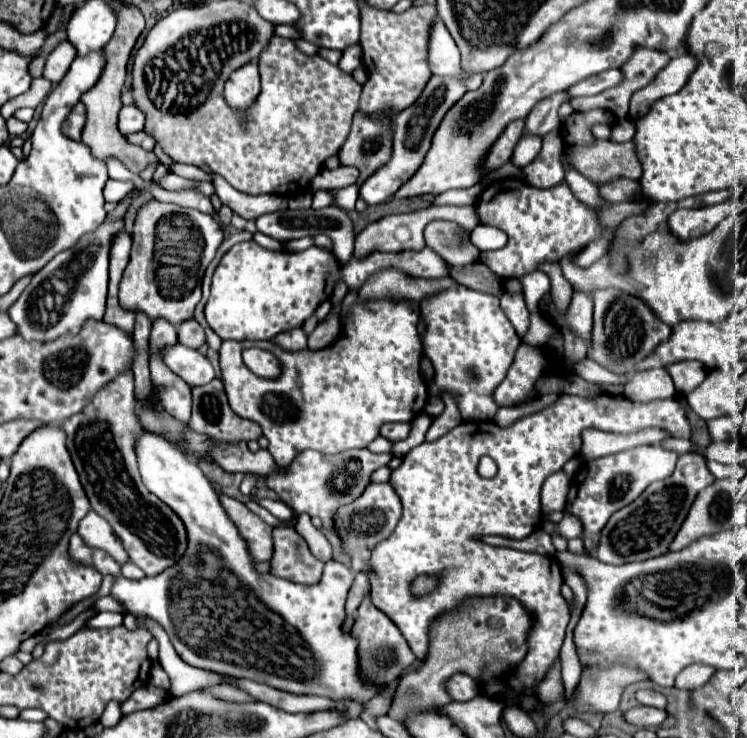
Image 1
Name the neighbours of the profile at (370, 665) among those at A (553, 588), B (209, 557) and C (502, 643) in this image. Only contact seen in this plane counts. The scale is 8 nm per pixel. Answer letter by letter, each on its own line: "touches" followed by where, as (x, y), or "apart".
A: touches (394, 625)
B: touches (359, 662)
C: touches (402, 674)

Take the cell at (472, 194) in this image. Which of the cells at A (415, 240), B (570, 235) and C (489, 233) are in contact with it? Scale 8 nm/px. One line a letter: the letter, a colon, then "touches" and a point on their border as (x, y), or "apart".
A: touches (451, 204)
B: touches (480, 195)
C: apart

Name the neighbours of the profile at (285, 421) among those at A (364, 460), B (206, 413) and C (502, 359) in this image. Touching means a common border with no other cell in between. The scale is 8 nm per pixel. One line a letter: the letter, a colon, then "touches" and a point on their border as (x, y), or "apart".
A: touches (322, 453)
B: touches (237, 413)
C: touches (421, 344)

